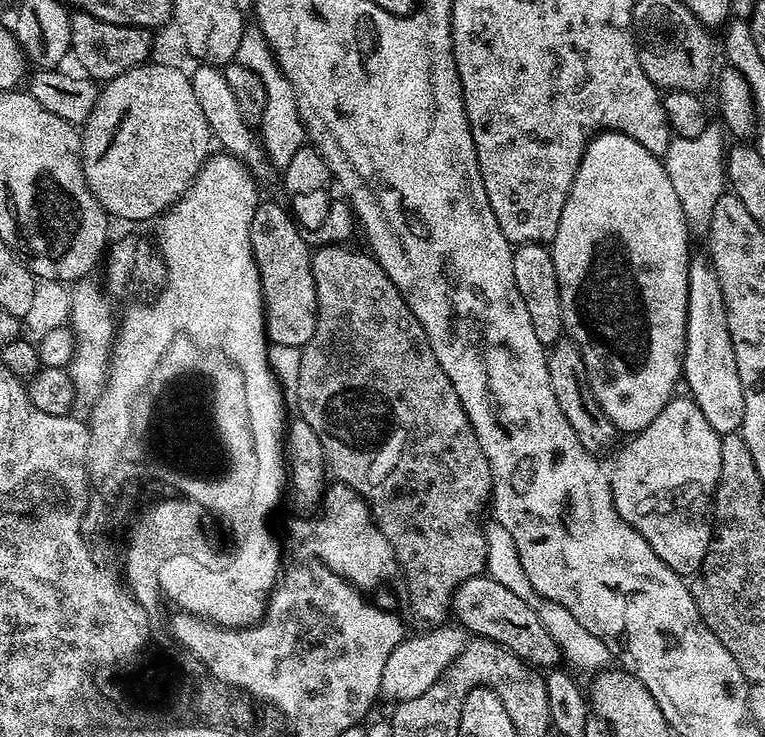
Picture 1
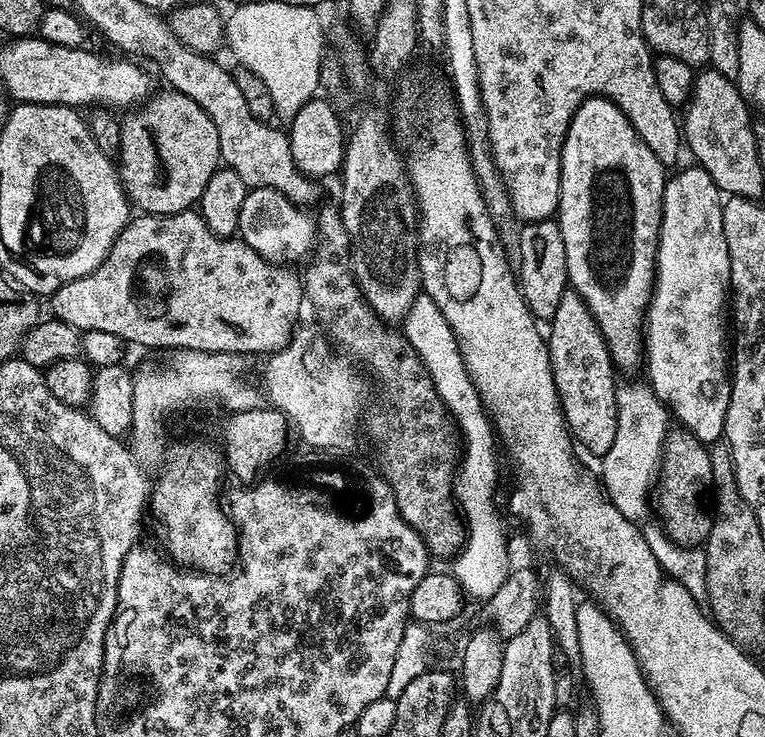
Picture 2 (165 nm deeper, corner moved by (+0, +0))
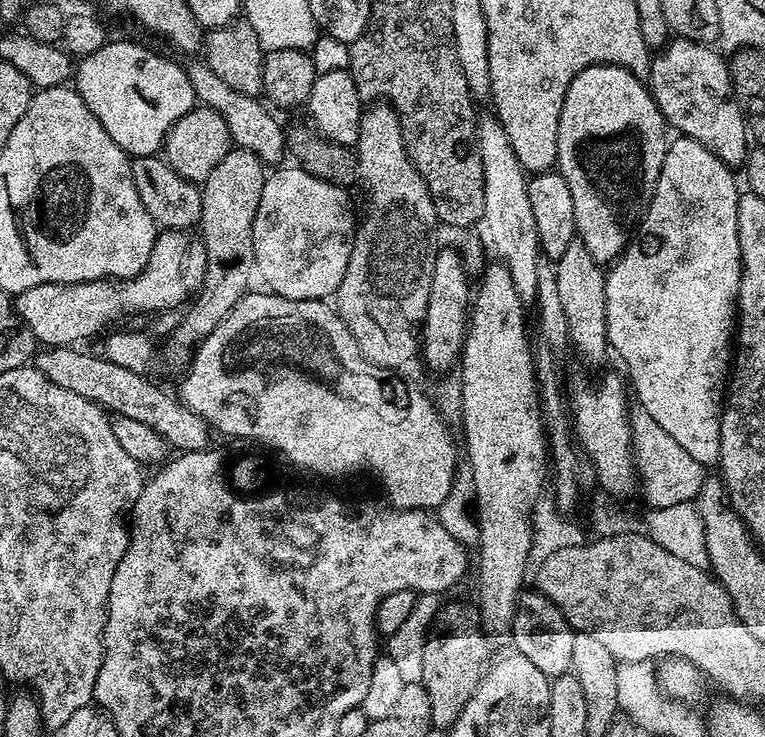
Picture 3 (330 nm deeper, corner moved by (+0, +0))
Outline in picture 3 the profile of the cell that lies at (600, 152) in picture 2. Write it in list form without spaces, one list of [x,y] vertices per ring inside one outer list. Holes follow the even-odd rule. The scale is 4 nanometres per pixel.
[[[595,64],[583,68],[574,82],[570,82],[558,122],[556,163],[574,198],[576,235],[600,265],[604,266],[615,260],[628,247],[630,233],[637,227],[645,208],[652,201],[652,192],[668,153],[668,132],[670,133],[669,125],[658,110],[656,99],[647,83],[625,68],[613,64]]]

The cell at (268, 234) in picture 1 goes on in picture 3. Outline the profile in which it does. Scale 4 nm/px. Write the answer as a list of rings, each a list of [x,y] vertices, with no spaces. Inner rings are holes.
[[[161,231],[154,242],[154,250],[150,250],[150,258],[146,266],[128,280],[91,280],[81,284],[43,284],[42,286],[30,286],[30,290],[17,292],[14,296],[14,307],[23,322],[32,333],[36,335],[41,345],[49,348],[63,348],[65,346],[76,346],[87,336],[95,332],[103,333],[111,320],[120,320],[123,316],[132,316],[135,312],[143,314],[155,314],[165,312],[167,308],[181,307],[184,299],[198,293],[201,288],[206,266],[206,254],[204,244],[200,238],[193,235],[191,231],[170,232]]]

